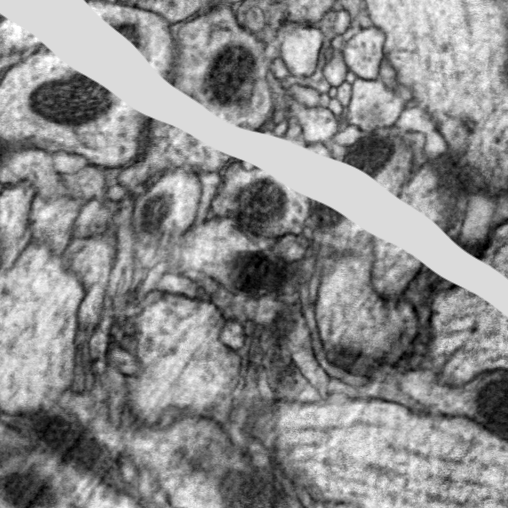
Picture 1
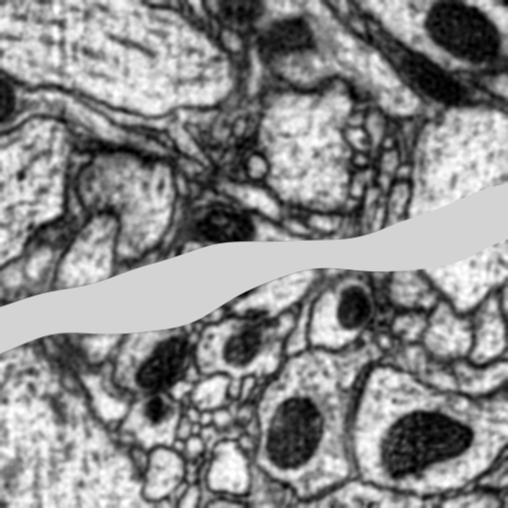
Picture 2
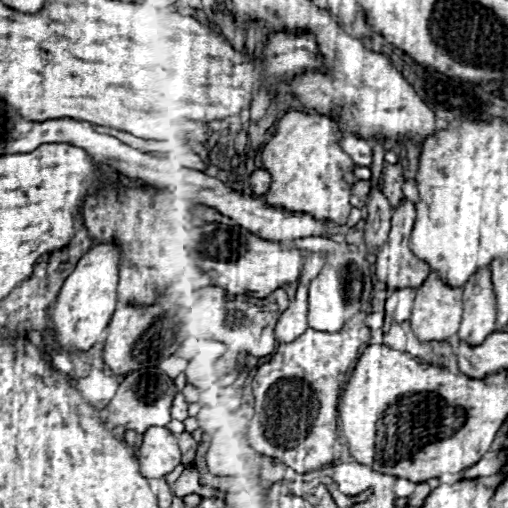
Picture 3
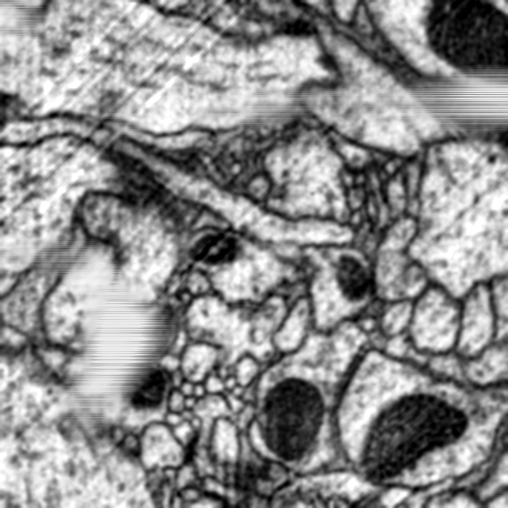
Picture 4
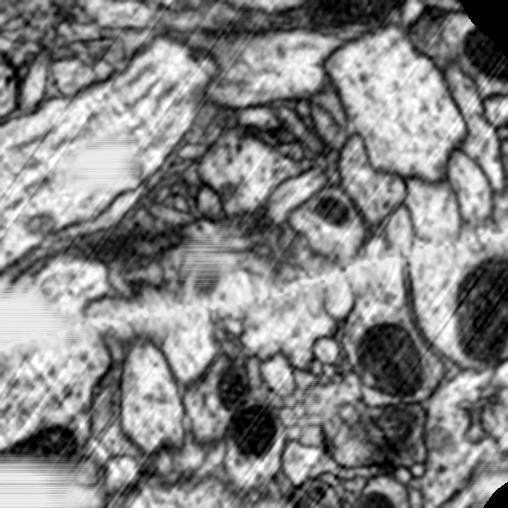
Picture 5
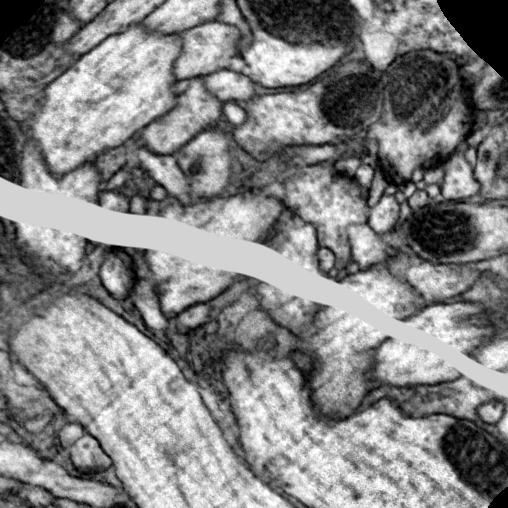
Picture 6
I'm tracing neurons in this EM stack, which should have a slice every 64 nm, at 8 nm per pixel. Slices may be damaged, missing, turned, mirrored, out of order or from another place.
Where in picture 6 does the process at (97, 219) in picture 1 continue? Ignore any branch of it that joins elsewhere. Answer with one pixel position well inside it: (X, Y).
(228, 83)

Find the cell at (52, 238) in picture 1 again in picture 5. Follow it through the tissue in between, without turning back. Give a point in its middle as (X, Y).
(435, 209)

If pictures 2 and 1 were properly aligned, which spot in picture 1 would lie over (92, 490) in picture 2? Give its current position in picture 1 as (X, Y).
(435, 42)

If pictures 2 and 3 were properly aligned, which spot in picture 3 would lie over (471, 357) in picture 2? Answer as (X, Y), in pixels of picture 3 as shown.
(464, 327)

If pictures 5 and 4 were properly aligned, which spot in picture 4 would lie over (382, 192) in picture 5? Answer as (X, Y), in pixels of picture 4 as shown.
(401, 285)

